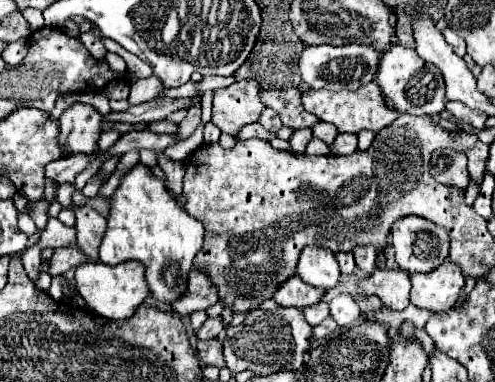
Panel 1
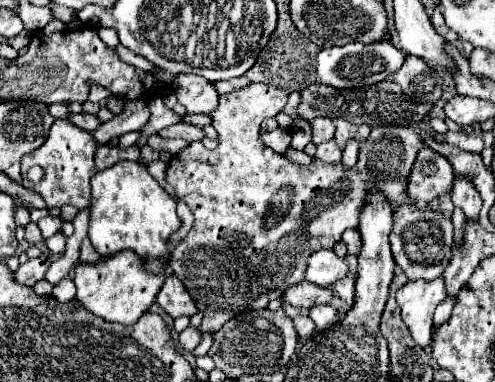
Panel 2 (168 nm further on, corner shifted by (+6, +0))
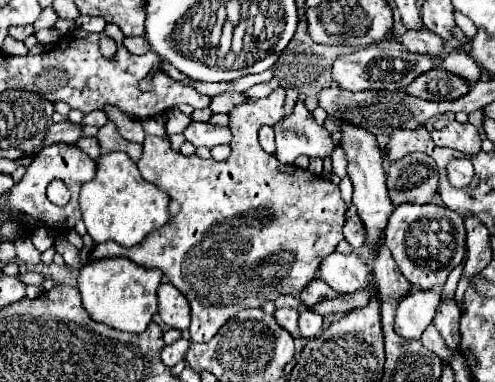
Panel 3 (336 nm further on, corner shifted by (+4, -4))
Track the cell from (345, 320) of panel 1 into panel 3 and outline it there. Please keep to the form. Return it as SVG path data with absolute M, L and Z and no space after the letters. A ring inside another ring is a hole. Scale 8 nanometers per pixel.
M300 311L298 327L300 327L300 335L304 339L314 339L322 331L322 315L318 315L314 311Z

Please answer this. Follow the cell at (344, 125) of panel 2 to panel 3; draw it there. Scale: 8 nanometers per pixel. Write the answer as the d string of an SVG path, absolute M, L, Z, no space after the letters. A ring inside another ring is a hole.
M336 147L336 149L334 149L334 155L332 155L332 171L334 171L340 179L346 177L346 155L344 155L344 151L342 151L340 147Z

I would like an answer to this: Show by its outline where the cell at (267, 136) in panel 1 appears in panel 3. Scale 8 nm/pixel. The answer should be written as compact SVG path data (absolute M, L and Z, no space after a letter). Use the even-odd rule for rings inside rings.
M304 103L302 109L294 109L292 115L284 117L278 125L274 125L274 131L276 159L286 165L292 165L298 155L326 159L336 147L330 131L314 119Z

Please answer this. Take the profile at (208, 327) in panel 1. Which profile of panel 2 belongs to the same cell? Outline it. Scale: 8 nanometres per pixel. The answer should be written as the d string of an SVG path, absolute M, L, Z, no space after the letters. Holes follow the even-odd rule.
M186 327L186 329L180 333L178 343L180 343L182 349L186 349L186 351L194 351L194 349L198 347L200 339L202 339L202 331L200 331L198 327Z

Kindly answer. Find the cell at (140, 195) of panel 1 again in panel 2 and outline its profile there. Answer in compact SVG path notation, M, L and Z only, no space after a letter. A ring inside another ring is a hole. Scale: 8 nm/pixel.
M118 161L92 177L88 237L104 259L124 249L132 249L142 259L146 271L156 275L168 267L172 257L168 239L180 227L182 221L176 215L176 201L158 185L156 179L152 179L142 163Z

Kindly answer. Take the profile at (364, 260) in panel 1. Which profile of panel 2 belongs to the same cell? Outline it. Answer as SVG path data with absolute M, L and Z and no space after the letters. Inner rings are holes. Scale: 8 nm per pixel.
M348 229L348 231L344 231L342 241L346 243L350 255L356 255L356 257L360 255L360 251L362 251L362 237L360 237L360 233L358 233L356 229Z

